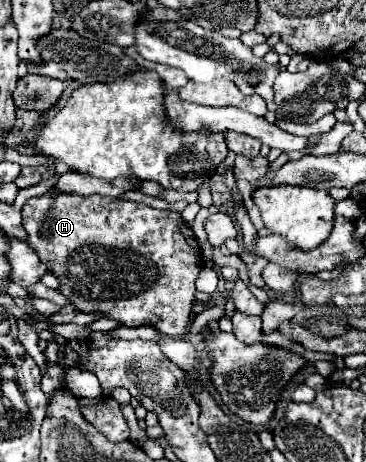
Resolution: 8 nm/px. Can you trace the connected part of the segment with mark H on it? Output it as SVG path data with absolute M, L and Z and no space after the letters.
M45 192L43 196L37 196L37 198L29 198L21 210L21 216L23 216L23 226L29 234L29 246L33 250L37 250L39 258L43 260L43 264L49 266L49 272L55 274L61 282L61 292L73 302L73 306L79 310L79 312L103 312L107 314L109 318L115 318L119 322L123 322L125 326L143 326L143 324L149 324L149 326L155 326L161 334L167 334L171 338L177 338L177 336L183 336L187 332L187 326L191 322L191 306L195 302L195 280L203 268L203 254L201 254L201 246L193 234L193 230L183 222L181 214L179 212L169 212L169 210L155 210L147 204L141 204L141 202L131 202L131 200L123 200L123 198L109 198L109 196L73 196L69 192Z

